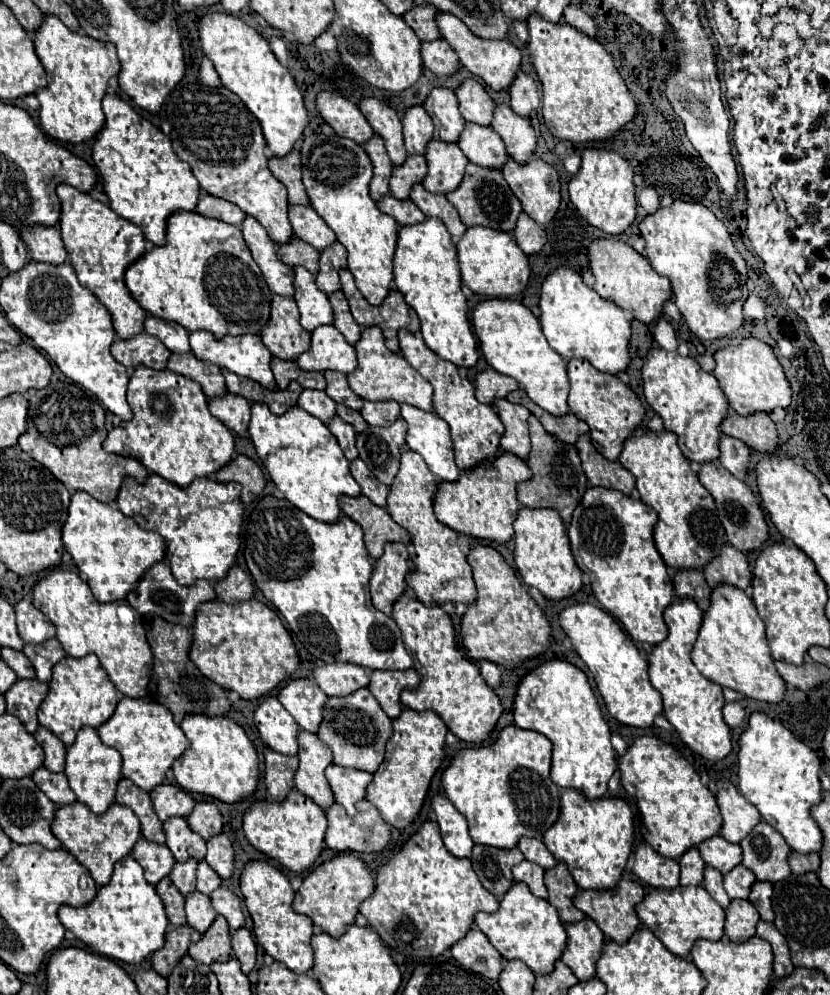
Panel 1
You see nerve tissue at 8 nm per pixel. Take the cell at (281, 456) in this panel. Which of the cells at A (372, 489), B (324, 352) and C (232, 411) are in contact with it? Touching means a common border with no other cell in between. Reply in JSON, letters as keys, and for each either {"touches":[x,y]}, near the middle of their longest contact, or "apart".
{"A":{"touches":[354,477]},"B":"apart","C":{"touches":[249,419]}}

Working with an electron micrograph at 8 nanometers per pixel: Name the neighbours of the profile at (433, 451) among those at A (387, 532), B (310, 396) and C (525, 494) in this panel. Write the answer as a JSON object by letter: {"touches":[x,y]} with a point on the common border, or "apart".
{"A":"apart","B":"apart","C":"apart"}

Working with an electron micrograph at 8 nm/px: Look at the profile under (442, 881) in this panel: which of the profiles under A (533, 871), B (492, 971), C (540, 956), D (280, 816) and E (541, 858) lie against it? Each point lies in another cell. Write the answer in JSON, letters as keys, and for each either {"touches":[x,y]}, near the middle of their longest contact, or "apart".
{"A":"apart","B":{"touches":[462,937]},"C":{"touches":[486,911]},"D":"apart","E":"apart"}

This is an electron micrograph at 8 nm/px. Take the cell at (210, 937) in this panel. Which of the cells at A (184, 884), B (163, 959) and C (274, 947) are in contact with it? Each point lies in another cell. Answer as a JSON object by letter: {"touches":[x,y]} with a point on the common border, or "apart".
{"A":"apart","B":{"touches":[193,942]},"C":"apart"}

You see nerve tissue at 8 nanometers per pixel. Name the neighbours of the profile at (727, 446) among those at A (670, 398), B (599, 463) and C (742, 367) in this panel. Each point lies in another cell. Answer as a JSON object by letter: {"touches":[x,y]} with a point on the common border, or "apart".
{"A":{"touches":[718,448]},"B":"apart","C":"apart"}

